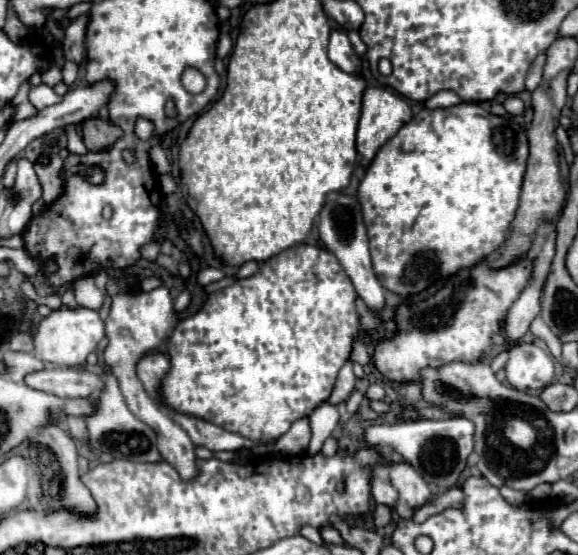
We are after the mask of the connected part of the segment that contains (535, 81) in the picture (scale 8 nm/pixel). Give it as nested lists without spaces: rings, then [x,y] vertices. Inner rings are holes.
[[[540,54],[540,58],[536,58],[536,62],[532,64],[532,70],[526,76],[526,86],[524,88],[528,92],[532,92],[540,84],[540,62],[544,62],[544,54]]]

